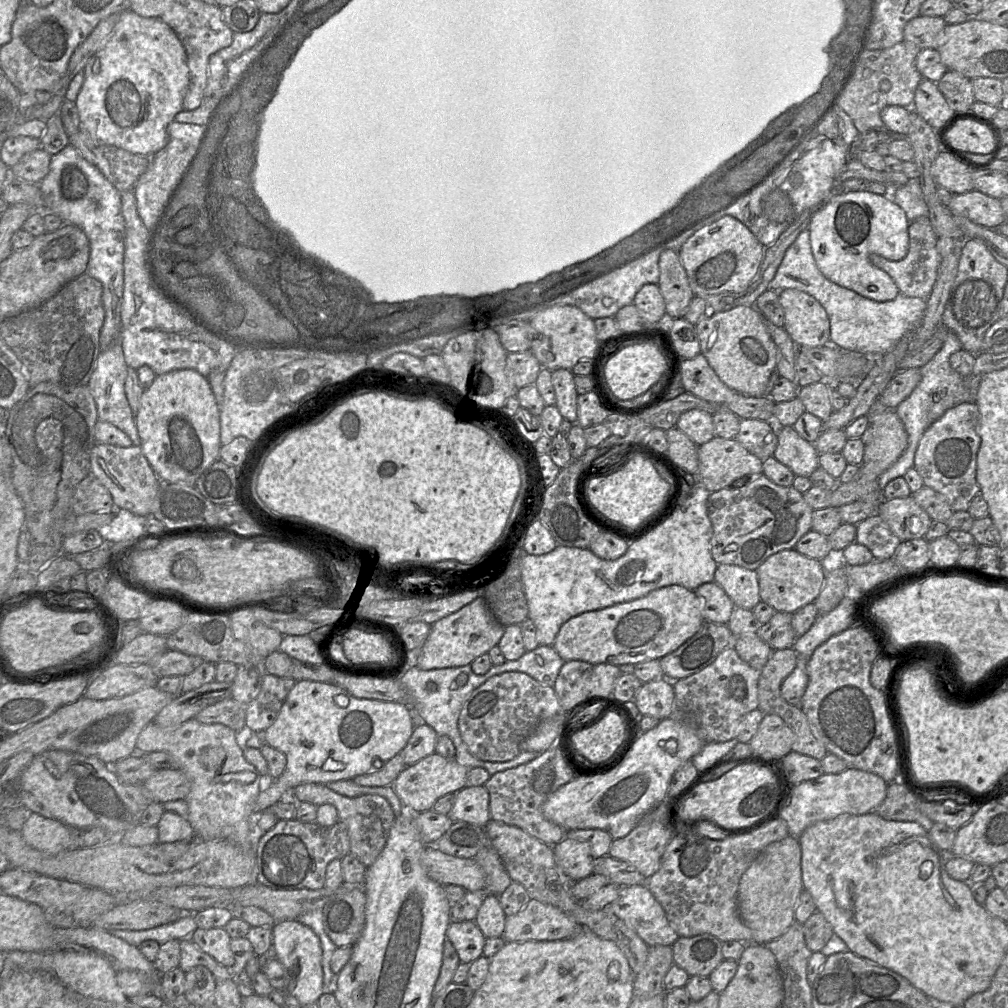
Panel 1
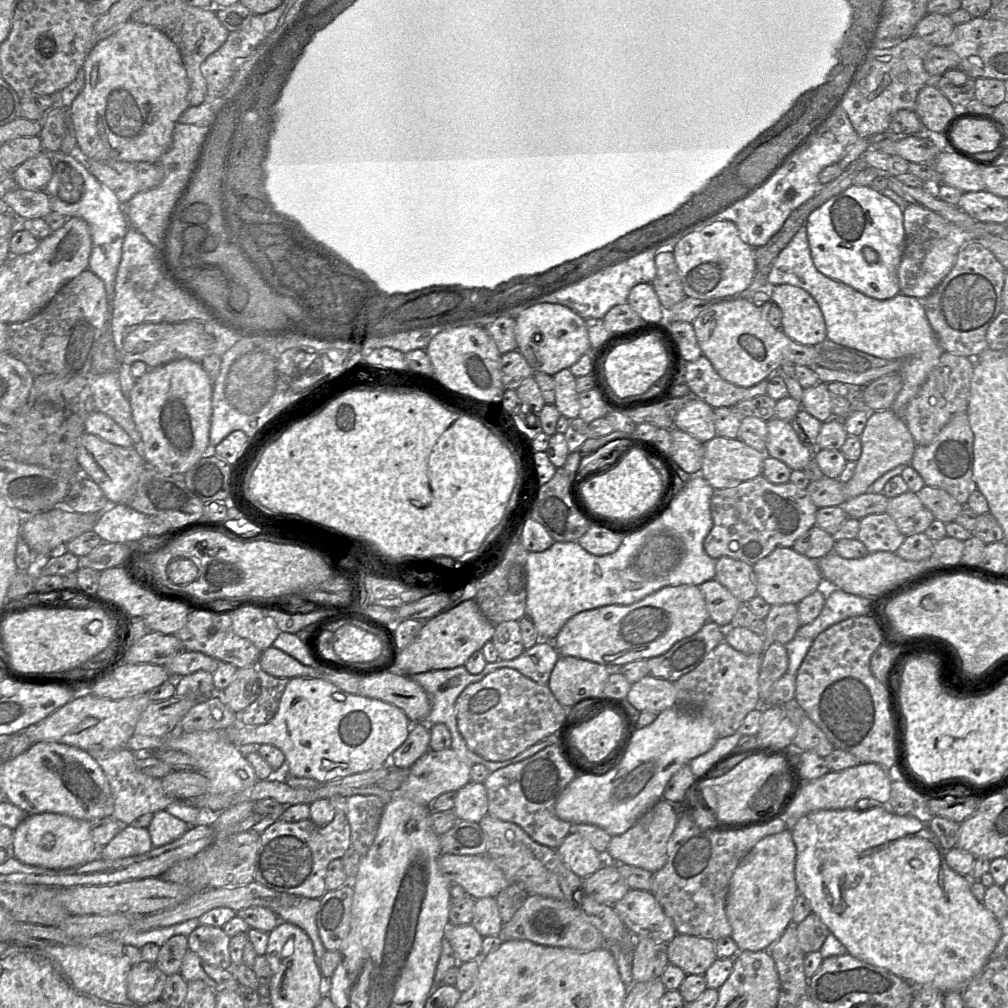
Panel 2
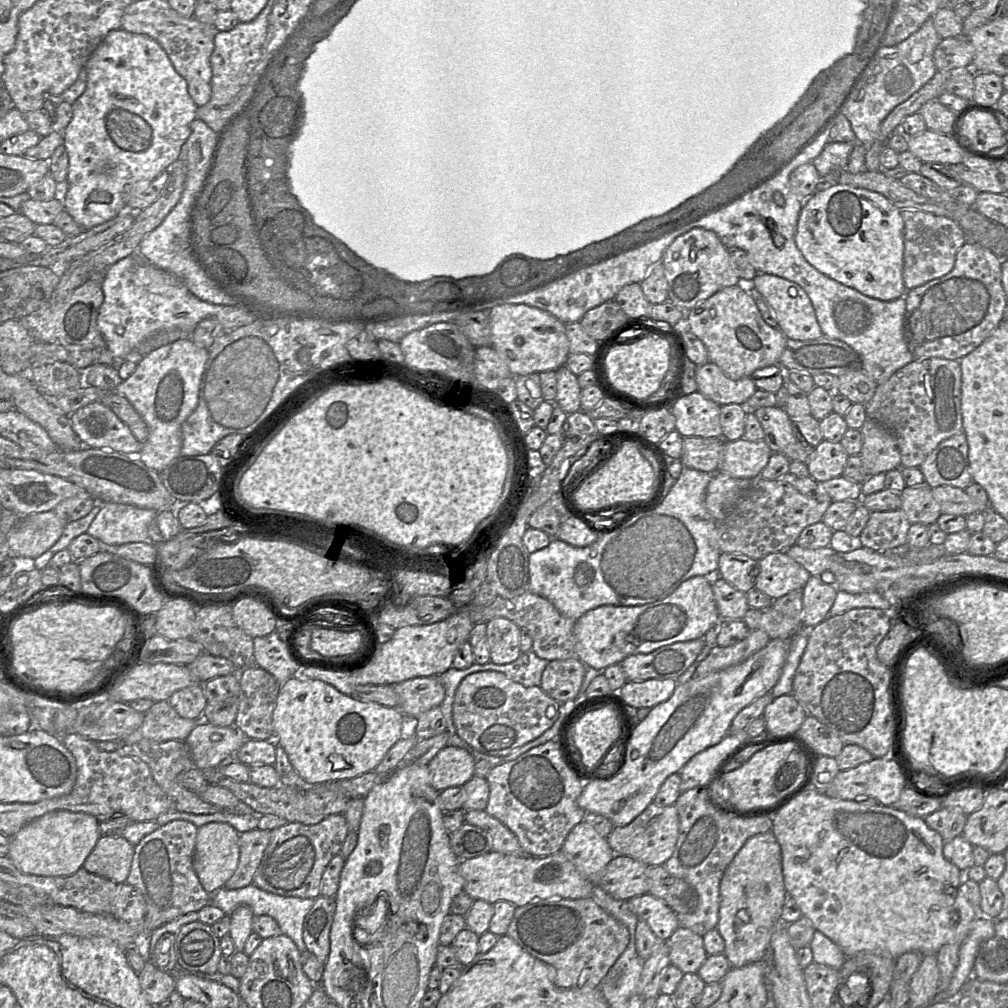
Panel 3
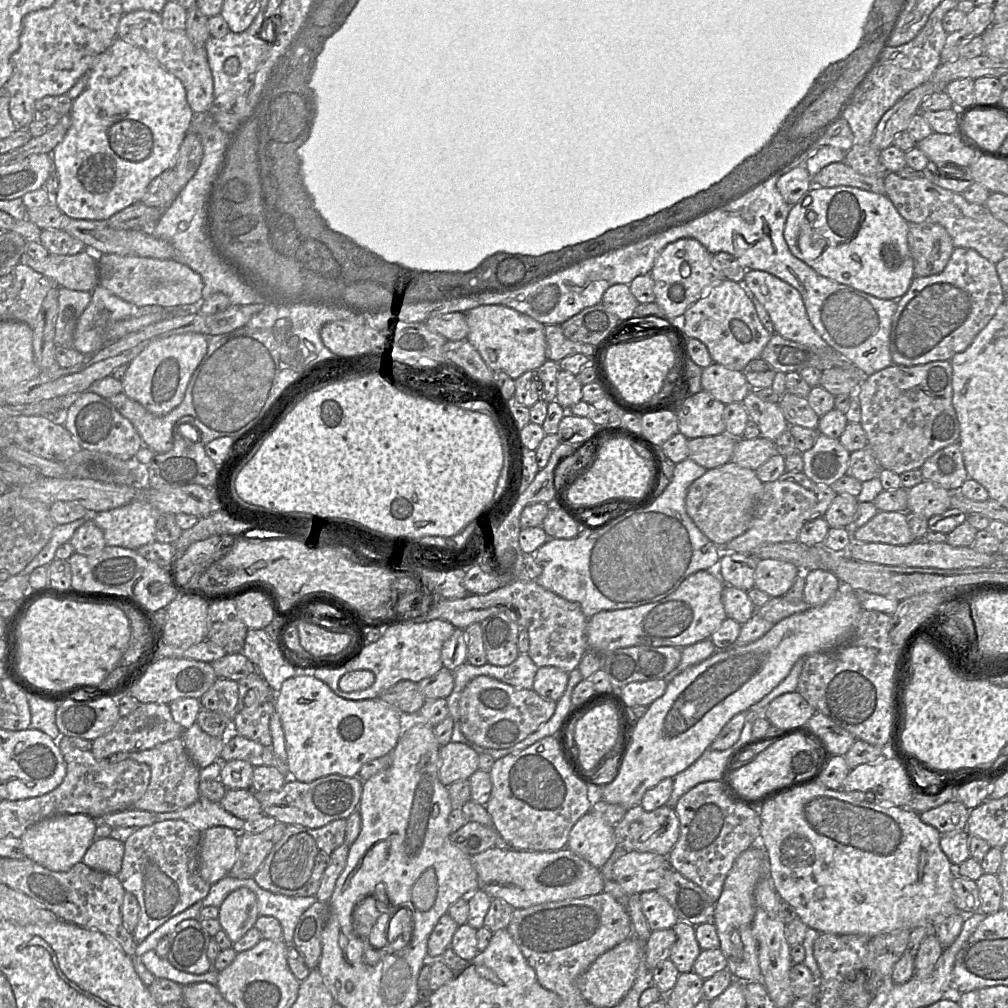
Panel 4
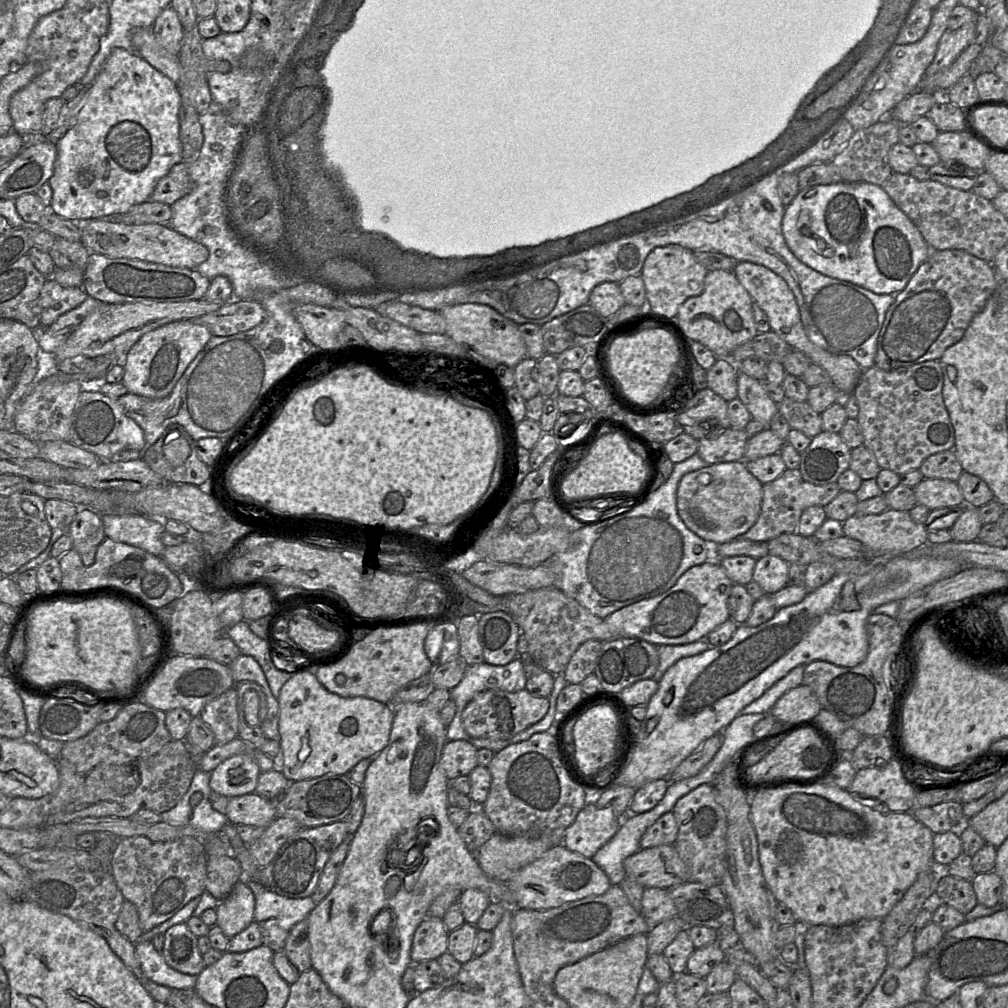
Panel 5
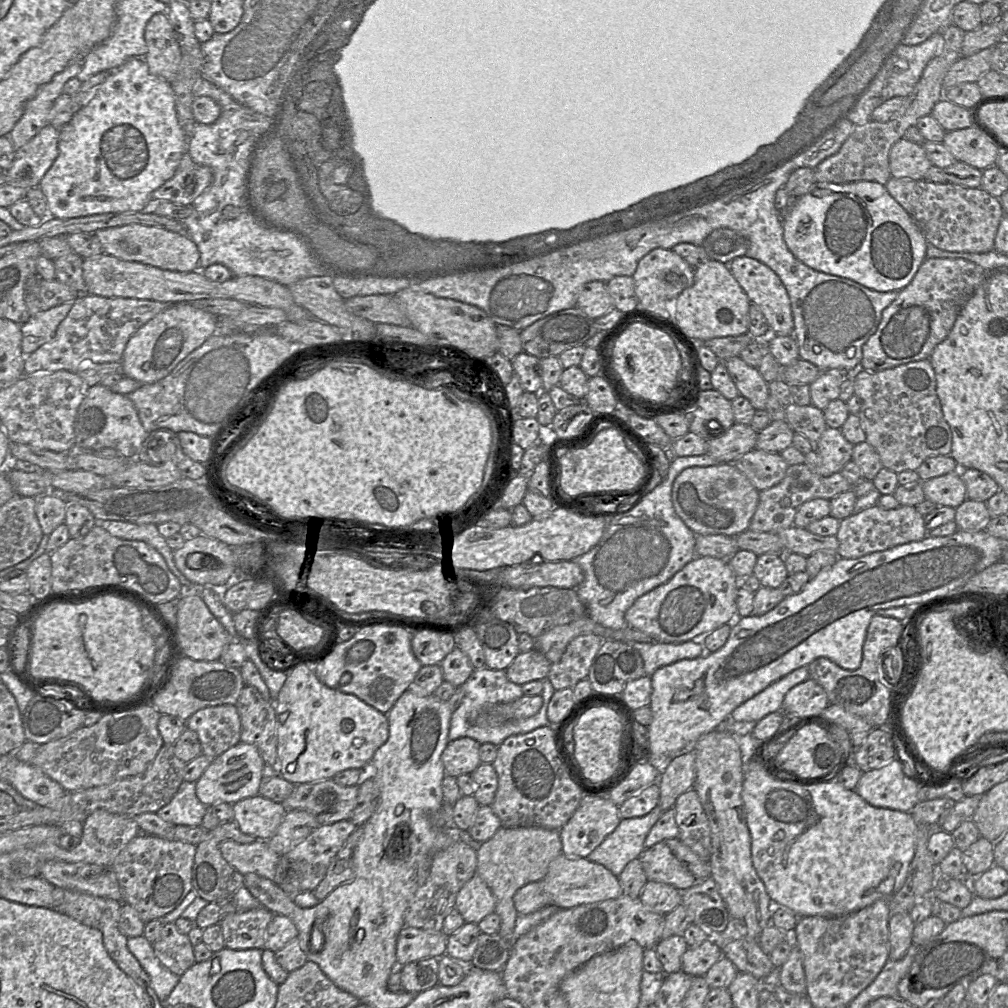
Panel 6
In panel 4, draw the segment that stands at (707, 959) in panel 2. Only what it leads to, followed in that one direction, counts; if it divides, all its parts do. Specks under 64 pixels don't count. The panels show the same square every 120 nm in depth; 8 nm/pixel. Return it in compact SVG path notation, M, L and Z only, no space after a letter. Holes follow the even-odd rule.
M678 921L674 931L676 941L670 950L669 960L675 964L680 973L690 972L702 950L695 936L695 926Z

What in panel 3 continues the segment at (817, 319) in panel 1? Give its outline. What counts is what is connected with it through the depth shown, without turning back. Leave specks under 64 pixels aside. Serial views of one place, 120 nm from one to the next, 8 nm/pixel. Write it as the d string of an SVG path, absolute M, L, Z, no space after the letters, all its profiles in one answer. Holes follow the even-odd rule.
M758 273L747 286L757 290L764 297L777 321L777 328L782 331L788 340L814 340L823 335L812 302L807 293L797 283L779 276Z

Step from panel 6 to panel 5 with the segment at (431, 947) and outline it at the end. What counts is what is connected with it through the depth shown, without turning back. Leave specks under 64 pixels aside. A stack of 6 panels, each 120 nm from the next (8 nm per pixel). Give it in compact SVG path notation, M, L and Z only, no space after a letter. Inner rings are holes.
M427 917L416 929L412 946L411 961L418 964L428 960L438 960L447 952L449 932L443 919Z

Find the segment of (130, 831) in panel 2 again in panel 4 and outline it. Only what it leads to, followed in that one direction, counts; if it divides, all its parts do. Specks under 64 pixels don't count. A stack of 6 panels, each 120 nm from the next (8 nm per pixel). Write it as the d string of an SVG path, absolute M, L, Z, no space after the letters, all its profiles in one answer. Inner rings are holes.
M111 837L97 839L87 849L82 862L93 870L117 876L122 867L124 849L123 842Z

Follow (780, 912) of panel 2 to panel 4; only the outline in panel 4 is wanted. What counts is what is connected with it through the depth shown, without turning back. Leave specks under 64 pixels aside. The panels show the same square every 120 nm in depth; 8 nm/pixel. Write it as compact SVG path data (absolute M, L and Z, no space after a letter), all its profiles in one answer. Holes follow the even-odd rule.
M761 845L742 852L728 873L721 895L716 902L713 923L720 940L720 949L727 959L727 969L735 980L754 982L761 980L758 944L752 932L755 915L754 889L764 876L770 876L769 858Z

